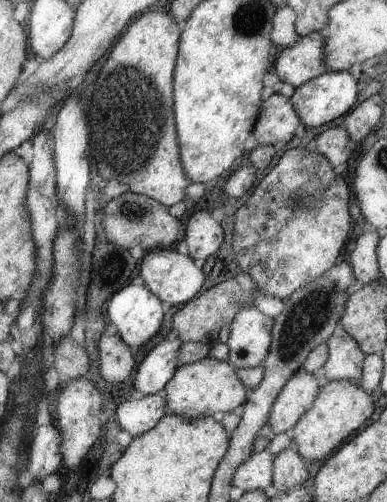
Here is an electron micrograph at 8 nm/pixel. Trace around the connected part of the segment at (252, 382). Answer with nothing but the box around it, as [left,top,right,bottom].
[228,306,275,390]

